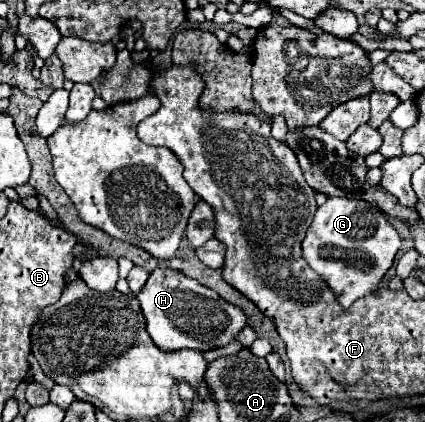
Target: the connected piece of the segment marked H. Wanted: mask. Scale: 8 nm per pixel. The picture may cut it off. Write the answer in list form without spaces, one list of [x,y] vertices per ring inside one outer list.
[[[170,267],[154,269],[142,291],[136,293],[136,299],[140,301],[148,335],[164,351],[216,349],[236,339],[236,333],[246,327],[246,317],[240,309],[228,305],[228,301],[224,301],[212,289],[184,277],[182,273],[176,273]]]

